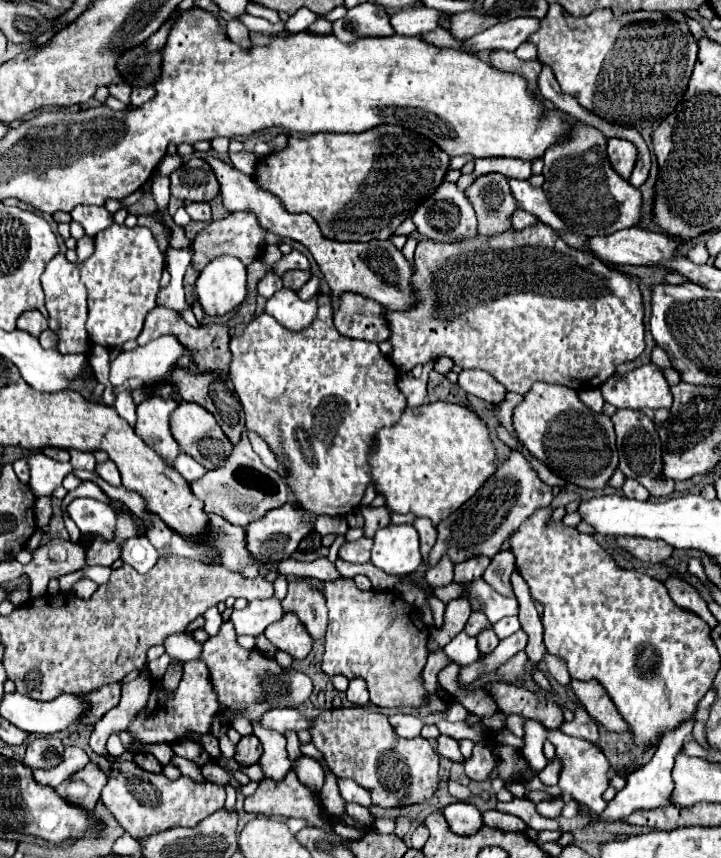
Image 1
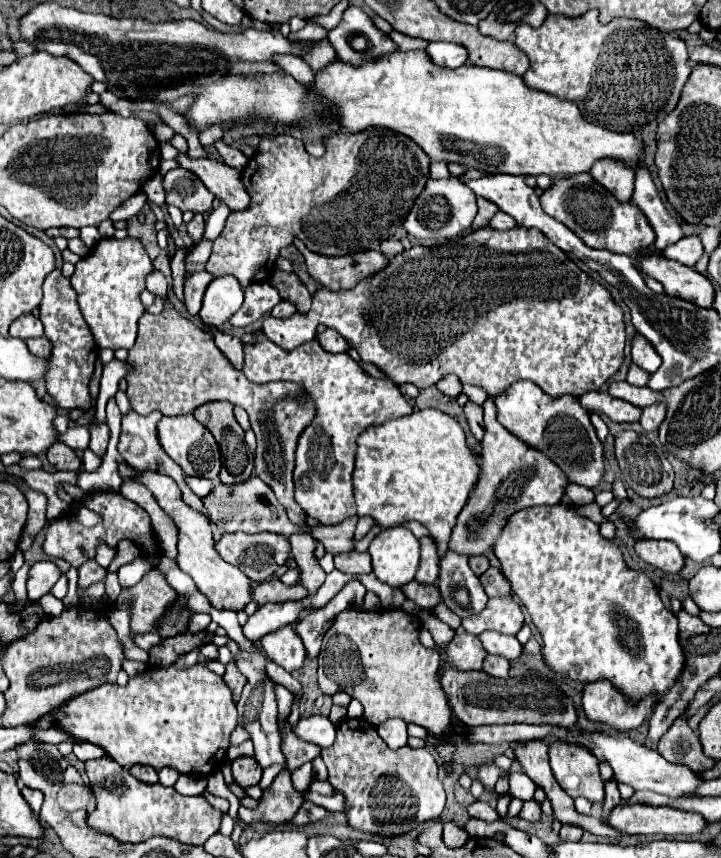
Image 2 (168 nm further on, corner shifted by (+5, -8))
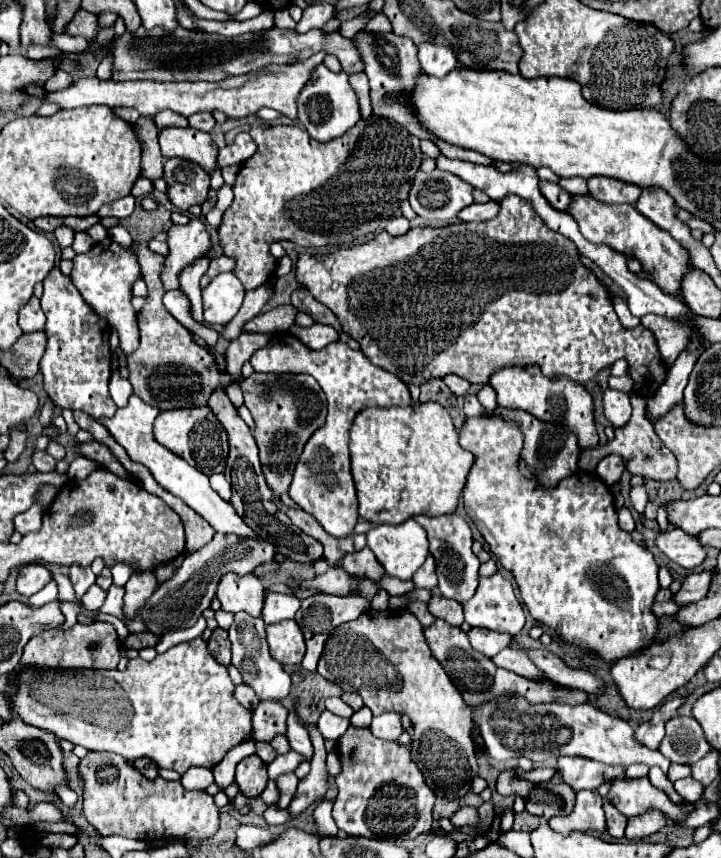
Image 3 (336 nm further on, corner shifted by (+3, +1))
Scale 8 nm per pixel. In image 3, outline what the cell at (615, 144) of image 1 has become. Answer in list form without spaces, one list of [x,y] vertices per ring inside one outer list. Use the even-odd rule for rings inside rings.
[[[591,177],[587,181],[589,185],[589,193],[591,197],[595,197],[597,201],[605,201],[605,203],[613,203],[613,205],[635,205],[639,195],[641,195],[641,187],[625,183],[625,181],[617,181],[617,179],[609,179],[609,177]]]

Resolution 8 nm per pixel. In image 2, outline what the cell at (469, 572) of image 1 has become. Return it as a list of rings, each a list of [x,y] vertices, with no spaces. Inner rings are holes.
[[[471,556],[469,566],[477,576],[481,576],[489,568],[489,560],[487,560],[487,556]]]

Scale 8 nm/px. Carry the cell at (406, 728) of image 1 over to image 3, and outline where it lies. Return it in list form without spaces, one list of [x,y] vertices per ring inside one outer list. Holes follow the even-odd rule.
[[[383,713],[383,715],[373,717],[369,729],[375,737],[385,739],[385,741],[397,741],[399,735],[403,733],[401,719],[399,719],[397,713]]]

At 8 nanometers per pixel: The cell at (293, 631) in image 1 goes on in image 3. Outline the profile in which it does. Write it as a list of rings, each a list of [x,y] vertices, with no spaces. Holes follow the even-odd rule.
[[[295,621],[267,625],[267,643],[271,657],[281,665],[299,665],[305,655],[305,639]]]

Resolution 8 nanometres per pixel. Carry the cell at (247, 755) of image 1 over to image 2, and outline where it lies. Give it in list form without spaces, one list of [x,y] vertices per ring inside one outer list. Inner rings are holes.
[[[239,756],[231,762],[231,772],[233,772],[233,778],[235,782],[241,786],[241,788],[247,788],[247,786],[253,786],[261,780],[261,768],[257,764],[255,758],[251,756]]]

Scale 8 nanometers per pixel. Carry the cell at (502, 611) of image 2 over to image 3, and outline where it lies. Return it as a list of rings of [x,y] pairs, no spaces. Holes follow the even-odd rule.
[[[497,573],[479,579],[475,595],[463,603],[463,609],[471,627],[515,635],[525,625],[525,611],[515,597],[513,585]]]

